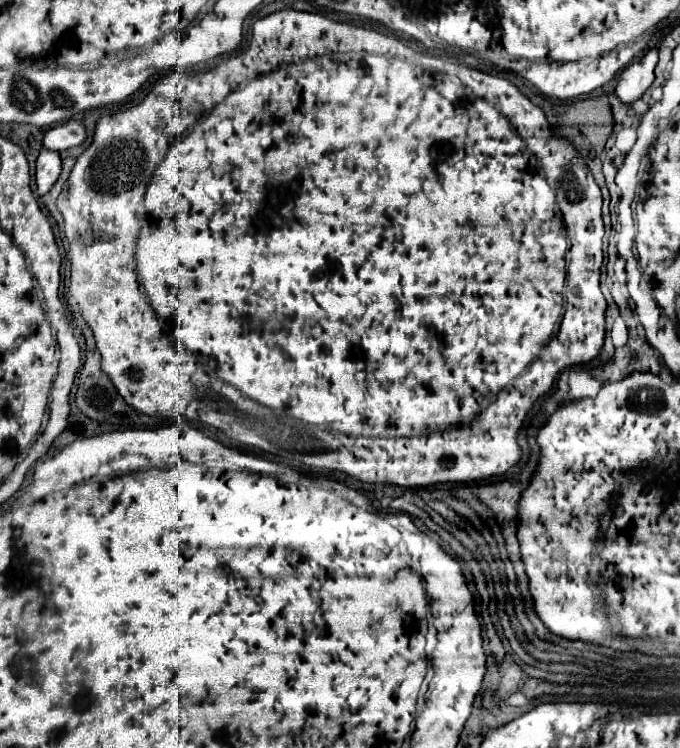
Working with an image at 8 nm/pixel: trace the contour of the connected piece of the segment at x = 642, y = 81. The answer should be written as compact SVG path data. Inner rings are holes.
M652 49L652 51L646 53L640 61L634 61L632 65L628 65L628 67L622 71L620 77L624 77L624 79L620 79L618 85L616 85L616 89L614 89L616 97L618 97L622 103L630 105L630 103L638 101L638 99L644 95L644 91L646 91L646 89L652 85L652 81L654 81L656 61L658 61L658 49Z

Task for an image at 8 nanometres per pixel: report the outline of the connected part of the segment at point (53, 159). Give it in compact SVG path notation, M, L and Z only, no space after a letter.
M42 149L38 155L38 161L36 161L36 187L38 187L36 191L38 191L38 195L46 195L52 189L52 185L60 177L60 171L62 171L60 155L56 151Z

